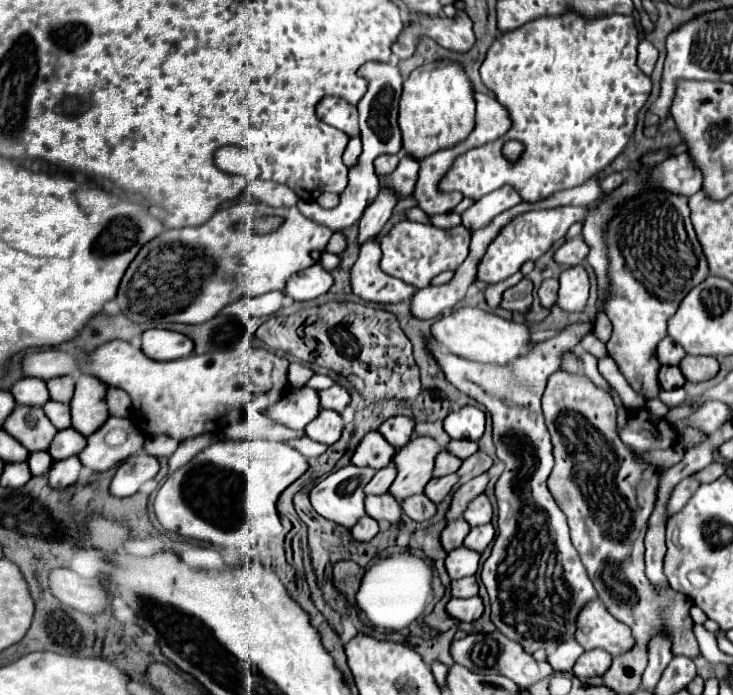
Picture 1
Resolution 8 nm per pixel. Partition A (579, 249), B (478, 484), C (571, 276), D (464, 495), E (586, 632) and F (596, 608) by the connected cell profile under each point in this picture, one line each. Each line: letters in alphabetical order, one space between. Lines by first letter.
A
B D
C
E F

